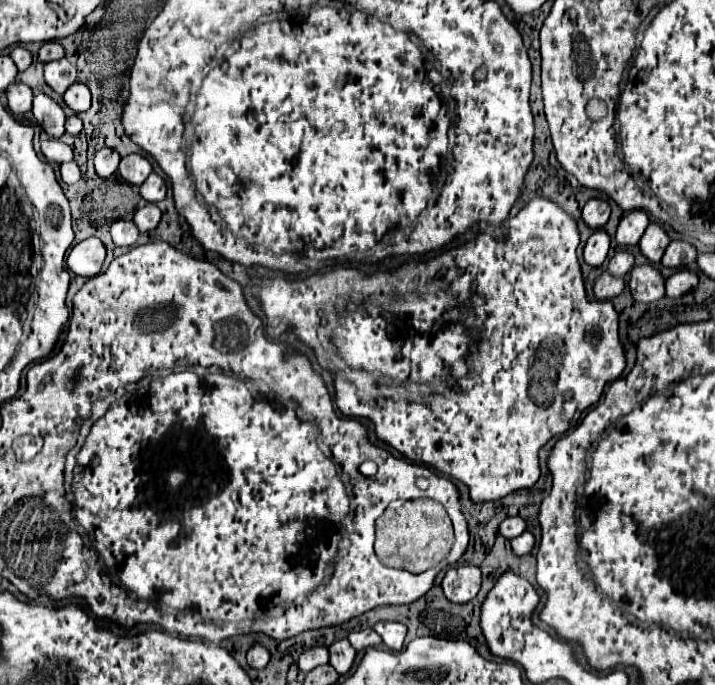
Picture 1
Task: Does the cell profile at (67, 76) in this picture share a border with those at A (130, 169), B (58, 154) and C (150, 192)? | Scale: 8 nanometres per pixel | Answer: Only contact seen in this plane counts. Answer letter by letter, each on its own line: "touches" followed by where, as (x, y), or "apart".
A: apart
B: apart
C: apart

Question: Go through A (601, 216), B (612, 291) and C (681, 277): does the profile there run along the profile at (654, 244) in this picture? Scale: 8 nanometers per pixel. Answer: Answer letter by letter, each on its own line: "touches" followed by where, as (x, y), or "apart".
A: apart
B: apart
C: apart

